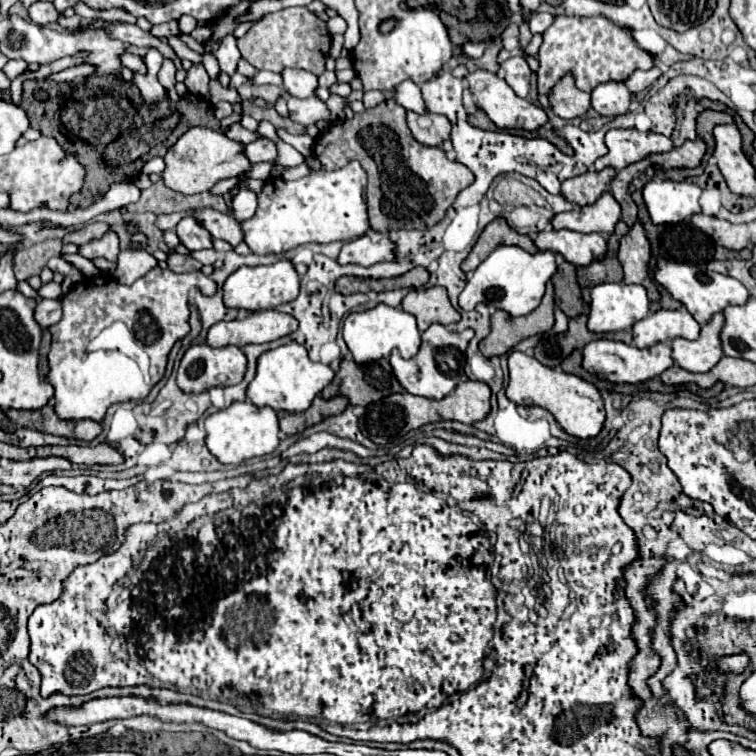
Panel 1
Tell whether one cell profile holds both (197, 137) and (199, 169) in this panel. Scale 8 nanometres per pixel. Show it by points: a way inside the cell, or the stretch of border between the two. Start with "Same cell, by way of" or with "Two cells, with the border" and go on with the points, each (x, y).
Same cell, by way of (201, 153)

